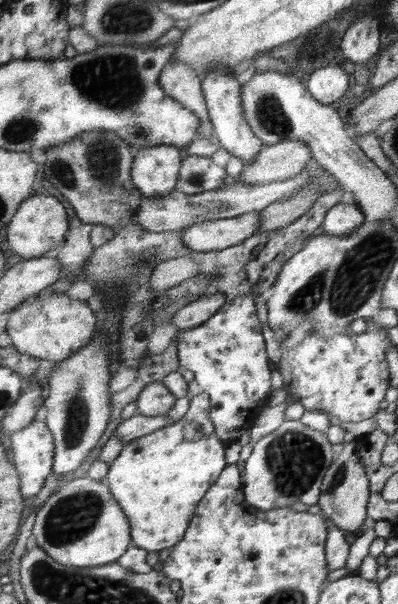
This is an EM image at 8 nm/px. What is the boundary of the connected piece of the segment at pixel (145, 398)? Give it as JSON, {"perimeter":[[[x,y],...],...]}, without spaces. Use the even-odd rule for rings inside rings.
{"perimeter":[[[153,382],[141,390],[135,403],[137,413],[155,417],[156,415],[167,416],[176,400],[176,396],[169,391],[168,387],[165,387],[163,382]]]}

